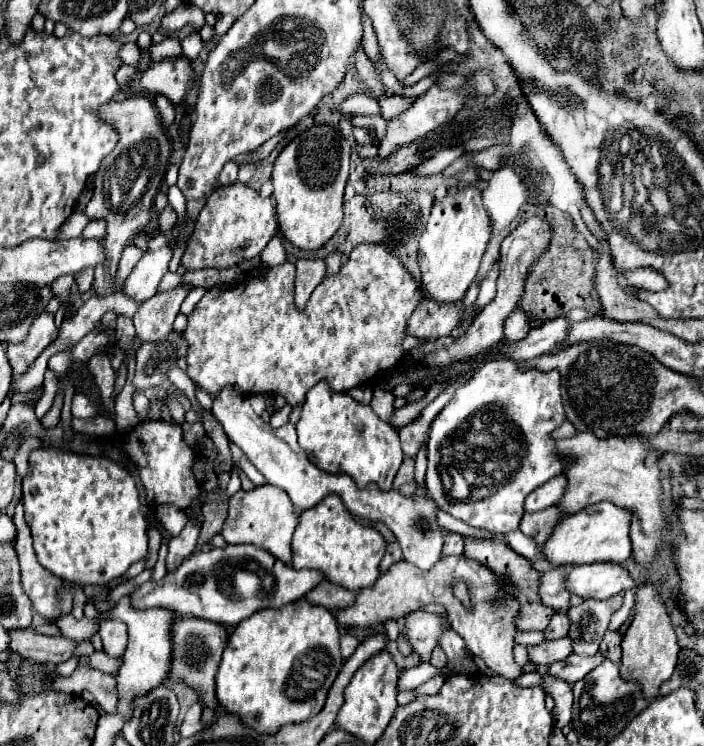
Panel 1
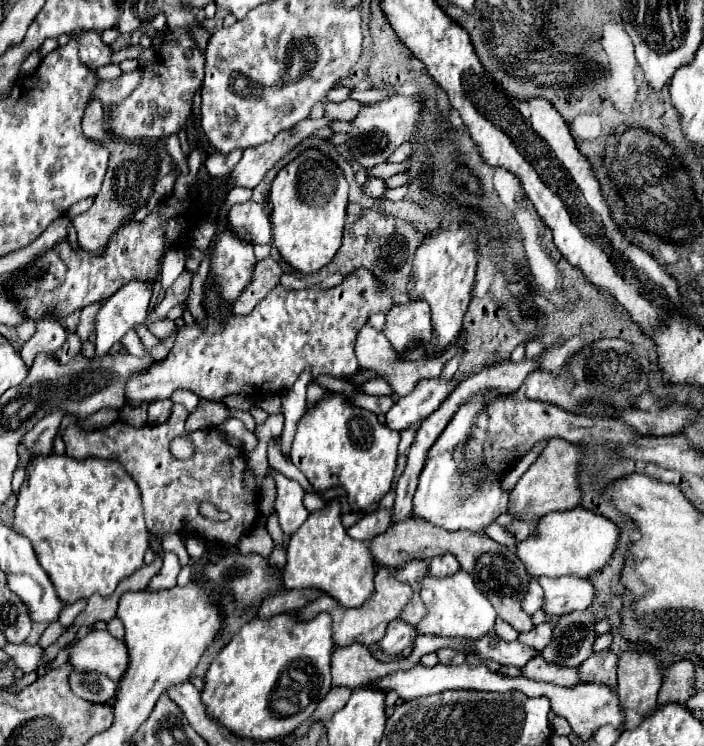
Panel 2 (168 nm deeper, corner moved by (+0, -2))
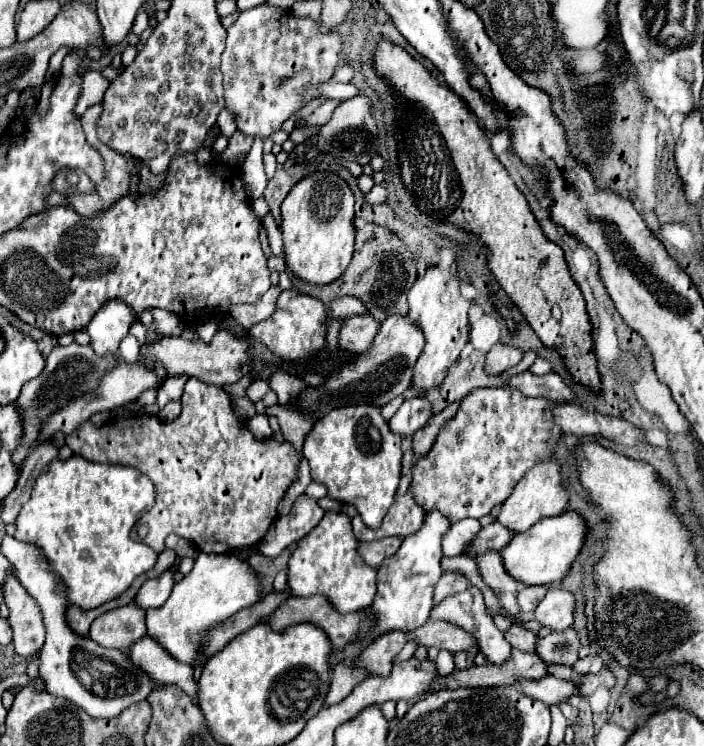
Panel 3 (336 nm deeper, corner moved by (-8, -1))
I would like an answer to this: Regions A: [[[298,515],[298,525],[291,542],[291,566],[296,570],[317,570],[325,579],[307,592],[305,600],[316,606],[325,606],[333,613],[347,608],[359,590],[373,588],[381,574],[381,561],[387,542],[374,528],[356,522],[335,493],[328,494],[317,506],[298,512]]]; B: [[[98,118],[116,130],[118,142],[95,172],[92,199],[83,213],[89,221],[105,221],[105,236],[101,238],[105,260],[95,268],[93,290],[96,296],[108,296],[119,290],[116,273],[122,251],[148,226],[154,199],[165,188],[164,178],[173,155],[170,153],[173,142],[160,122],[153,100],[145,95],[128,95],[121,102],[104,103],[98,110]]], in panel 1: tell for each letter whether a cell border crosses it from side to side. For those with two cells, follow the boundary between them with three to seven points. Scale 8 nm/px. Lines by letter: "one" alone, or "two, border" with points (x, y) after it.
A: two, border (325, 580), (342, 585), (355, 593)
B: one

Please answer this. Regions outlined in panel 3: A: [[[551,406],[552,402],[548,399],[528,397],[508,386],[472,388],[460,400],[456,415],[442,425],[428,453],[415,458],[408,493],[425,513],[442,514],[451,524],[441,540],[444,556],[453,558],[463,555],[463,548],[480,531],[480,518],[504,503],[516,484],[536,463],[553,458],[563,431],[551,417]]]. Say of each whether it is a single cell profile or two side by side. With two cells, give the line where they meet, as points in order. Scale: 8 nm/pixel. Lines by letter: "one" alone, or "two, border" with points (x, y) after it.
A: two, border (478, 520), (467, 517), (451, 524)

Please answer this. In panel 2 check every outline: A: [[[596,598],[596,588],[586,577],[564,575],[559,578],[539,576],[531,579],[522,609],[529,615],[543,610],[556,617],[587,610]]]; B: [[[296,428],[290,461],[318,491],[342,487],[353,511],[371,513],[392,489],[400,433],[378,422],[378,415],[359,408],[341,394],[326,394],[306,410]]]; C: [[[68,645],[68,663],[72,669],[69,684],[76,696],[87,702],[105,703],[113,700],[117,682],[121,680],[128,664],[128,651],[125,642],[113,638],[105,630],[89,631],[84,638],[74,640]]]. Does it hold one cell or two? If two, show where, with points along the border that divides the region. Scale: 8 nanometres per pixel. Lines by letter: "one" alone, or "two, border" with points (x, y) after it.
A: two, border (537, 579), (543, 590), (543, 609)
B: one
C: two, border (72, 669), (81, 672), (95, 671), (108, 676), (116, 683)

